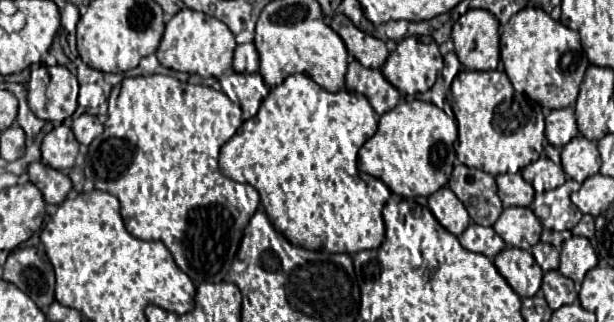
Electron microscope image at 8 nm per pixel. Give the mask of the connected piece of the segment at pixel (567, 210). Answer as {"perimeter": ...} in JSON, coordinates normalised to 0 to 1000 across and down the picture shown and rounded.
{"perimeter":[[[923,556],[914,581],[871,606],[868,630],[863,640],[868,652],[883,637],[889,637],[897,649],[897,668],[891,680],[884,680],[884,705],[888,711],[923,717],[923,711],[933,711],[946,686],[950,661],[927,618],[927,606],[933,593],[940,593],[943,581],[946,575],[940,562]]]}

